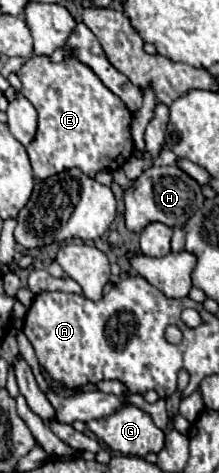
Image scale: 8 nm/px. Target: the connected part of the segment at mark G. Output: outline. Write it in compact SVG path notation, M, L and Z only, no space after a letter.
M124 405L118 413L98 419L98 421L86 421L86 427L100 439L104 441L112 451L120 451L124 455L136 455L144 457L148 453L160 453L164 447L164 431L160 431L152 417L144 411L140 411L134 405Z

